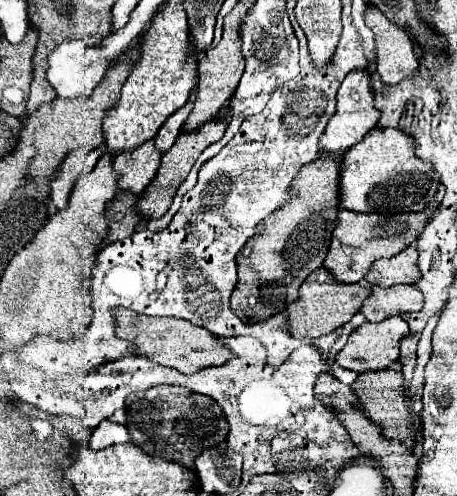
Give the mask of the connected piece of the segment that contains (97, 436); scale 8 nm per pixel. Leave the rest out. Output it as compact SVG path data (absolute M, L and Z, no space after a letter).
M103 420L91 434L91 442L89 442L89 448L91 450L103 450L111 444L119 444L119 442L127 442L129 440L129 434L127 434L127 428L121 426L121 424L115 424L115 422L109 422L109 420Z

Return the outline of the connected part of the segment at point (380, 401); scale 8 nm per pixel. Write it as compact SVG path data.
M379 370L379 372L363 372L359 374L357 382L351 386L355 390L355 394L359 396L359 408L363 414L367 414L367 418L375 418L375 422L379 422L383 426L383 434L387 438L399 440L407 446L415 446L417 444L417 432L421 430L421 416L413 414L407 398L405 398L405 386L403 386L403 374L397 370Z

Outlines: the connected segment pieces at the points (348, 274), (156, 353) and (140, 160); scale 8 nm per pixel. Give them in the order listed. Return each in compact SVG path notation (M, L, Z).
M341 210L339 212L339 222L333 230L333 240L329 254L323 262L325 268L333 272L333 276L339 282L359 282L365 278L365 274L371 270L373 262L379 258L391 258L411 246L419 234L423 232L423 226L427 226L433 210L423 210L423 212L409 212L409 214L361 214L361 212L349 212Z
M117 308L117 336L133 342L137 346L135 354L141 354L145 358L151 358L153 362L159 362L163 366L175 368L183 374L195 374L207 366L223 366L223 362L231 360L231 350L223 346L215 334L209 330L195 326L181 318L155 318L155 316L143 316L127 308Z
M153 140L143 142L143 146L137 146L127 154L117 154L113 166L121 174L119 188L135 194L143 192L153 182L161 164L161 156L163 152L155 150Z

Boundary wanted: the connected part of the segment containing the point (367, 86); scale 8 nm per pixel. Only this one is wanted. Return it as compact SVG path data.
M353 70L351 74L345 76L339 92L337 92L337 112L329 120L323 136L321 136L321 150L325 152L345 152L351 146L359 144L369 130L377 126L381 118L381 112L375 108L375 98L373 98L373 88L371 88L371 78L367 70Z

